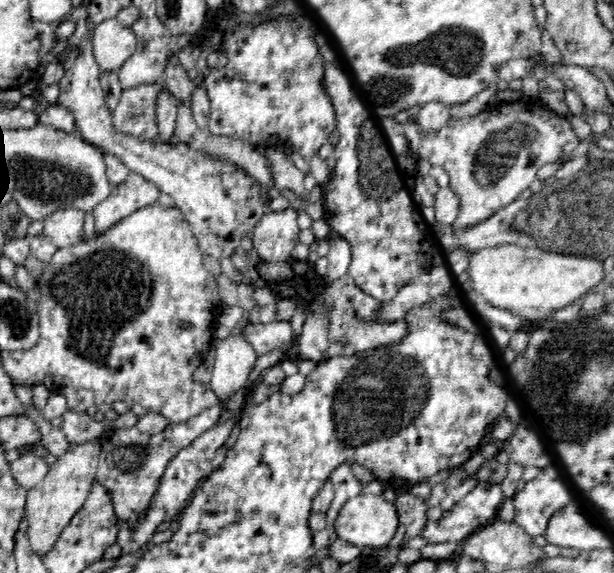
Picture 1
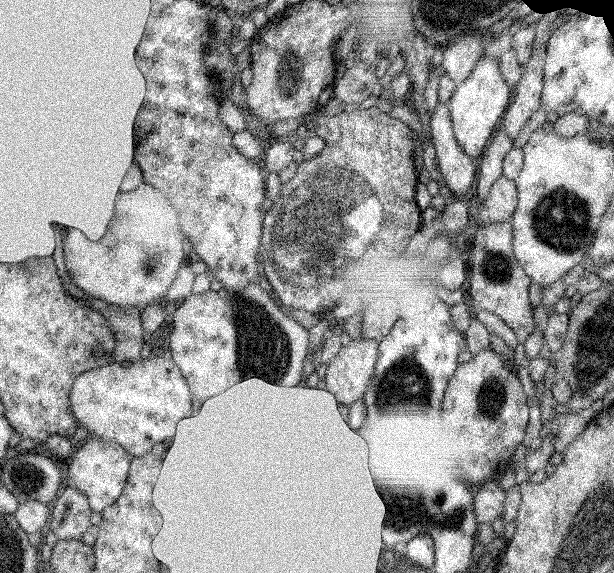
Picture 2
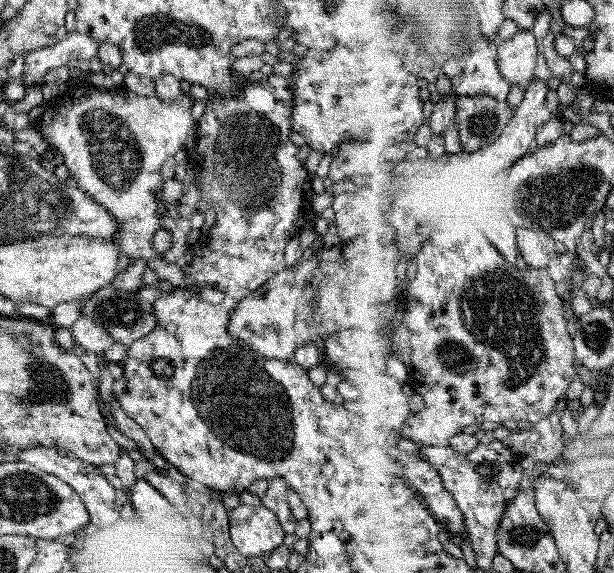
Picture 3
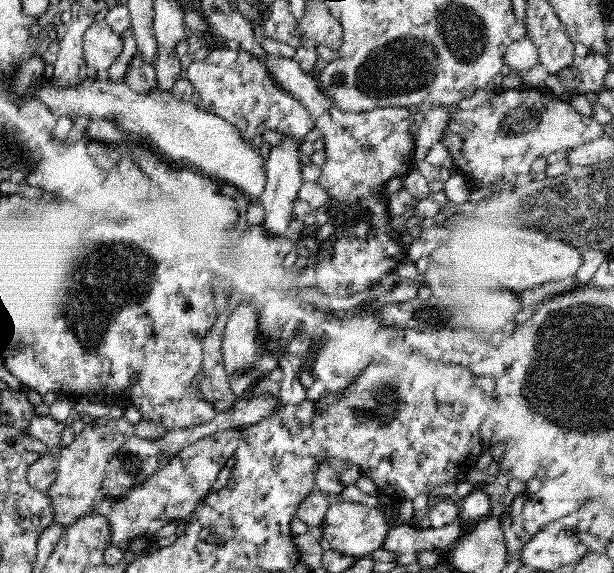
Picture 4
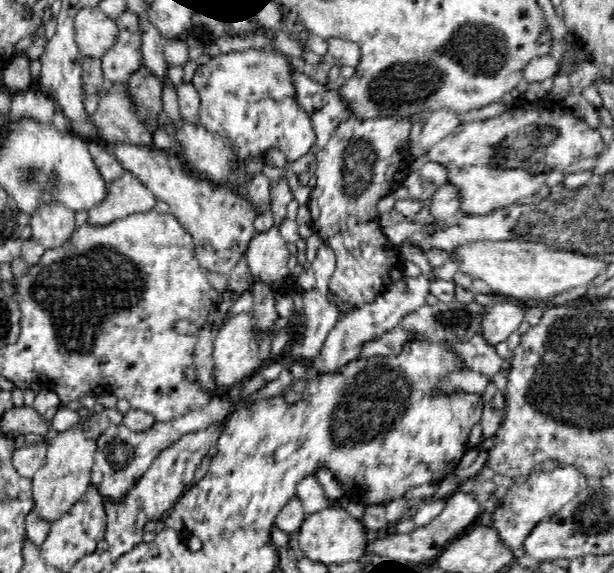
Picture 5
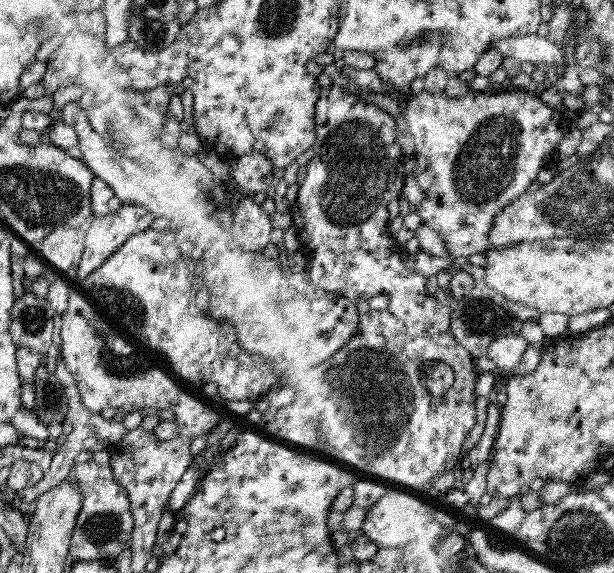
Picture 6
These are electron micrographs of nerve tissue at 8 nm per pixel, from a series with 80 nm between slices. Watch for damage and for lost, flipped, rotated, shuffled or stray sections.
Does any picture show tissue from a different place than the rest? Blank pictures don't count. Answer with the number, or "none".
2

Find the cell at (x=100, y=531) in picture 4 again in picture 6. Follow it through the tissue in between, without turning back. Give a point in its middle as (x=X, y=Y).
(x=105, y=528)

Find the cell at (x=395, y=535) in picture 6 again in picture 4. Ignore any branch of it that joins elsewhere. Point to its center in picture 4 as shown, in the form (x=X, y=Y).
(x=351, y=529)

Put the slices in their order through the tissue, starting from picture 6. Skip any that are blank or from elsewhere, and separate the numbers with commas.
6, 3, 1, 5, 4

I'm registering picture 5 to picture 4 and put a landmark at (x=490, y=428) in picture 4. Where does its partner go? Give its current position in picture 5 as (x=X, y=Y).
(x=480, y=422)

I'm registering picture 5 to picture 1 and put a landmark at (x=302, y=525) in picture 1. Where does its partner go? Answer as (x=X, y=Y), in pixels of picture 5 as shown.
(x=270, y=543)

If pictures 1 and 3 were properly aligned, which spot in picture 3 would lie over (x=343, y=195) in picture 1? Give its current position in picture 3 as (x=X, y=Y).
(x=288, y=189)

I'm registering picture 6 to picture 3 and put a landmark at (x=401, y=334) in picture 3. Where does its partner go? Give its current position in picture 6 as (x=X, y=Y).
(x=201, y=345)

